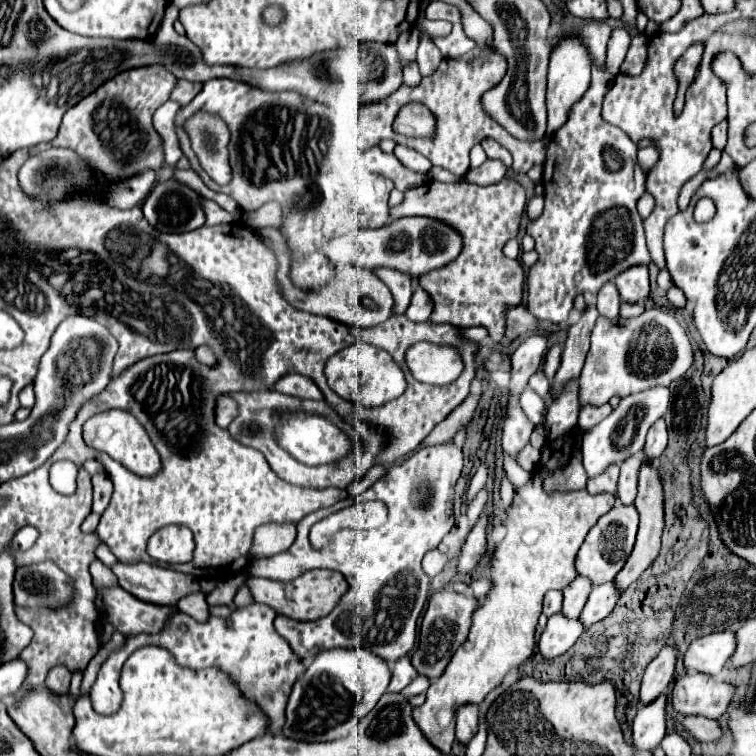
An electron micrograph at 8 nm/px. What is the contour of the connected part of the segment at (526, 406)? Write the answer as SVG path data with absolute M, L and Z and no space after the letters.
M531 388L523 390L521 408L535 426L539 426L543 422L543 418L545 418L545 400L541 396L537 396Z

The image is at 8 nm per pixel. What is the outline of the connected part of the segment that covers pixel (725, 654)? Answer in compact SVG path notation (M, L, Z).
M717 632L697 638L691 642L683 658L685 668L715 676L727 666L727 660L731 660L731 652L735 652L733 632Z

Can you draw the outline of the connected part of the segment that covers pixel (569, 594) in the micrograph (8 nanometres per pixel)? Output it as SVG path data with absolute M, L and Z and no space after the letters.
M577 576L565 590L563 590L563 614L567 618L577 618L579 612L583 610L587 596L591 592L593 584L585 576Z

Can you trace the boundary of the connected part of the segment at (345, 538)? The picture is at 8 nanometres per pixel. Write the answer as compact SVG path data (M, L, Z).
M449 442L441 446L423 448L415 456L411 456L405 464L391 468L381 480L377 480L365 492L365 500L381 500L389 508L389 518L379 530L373 530L373 532L365 529L363 532L343 530L325 548L315 550L309 542L311 526L307 516L297 524L297 540L287 552L251 562L249 566L251 576L265 576L273 580L291 580L313 568L339 570L347 578L349 582L347 594L325 618L311 620L311 622L299 622L287 616L275 618L275 630L289 642L291 650L299 656L301 662L311 662L319 652L331 650L331 648L367 648L369 652L383 658L385 662L399 660L413 652L415 638L417 638L417 618L427 600L427 580L429 580L421 570L421 560L425 552L437 548L441 538L453 528L453 494L455 494L453 488L457 478L461 476L461 468L463 468L463 454L455 444Z

